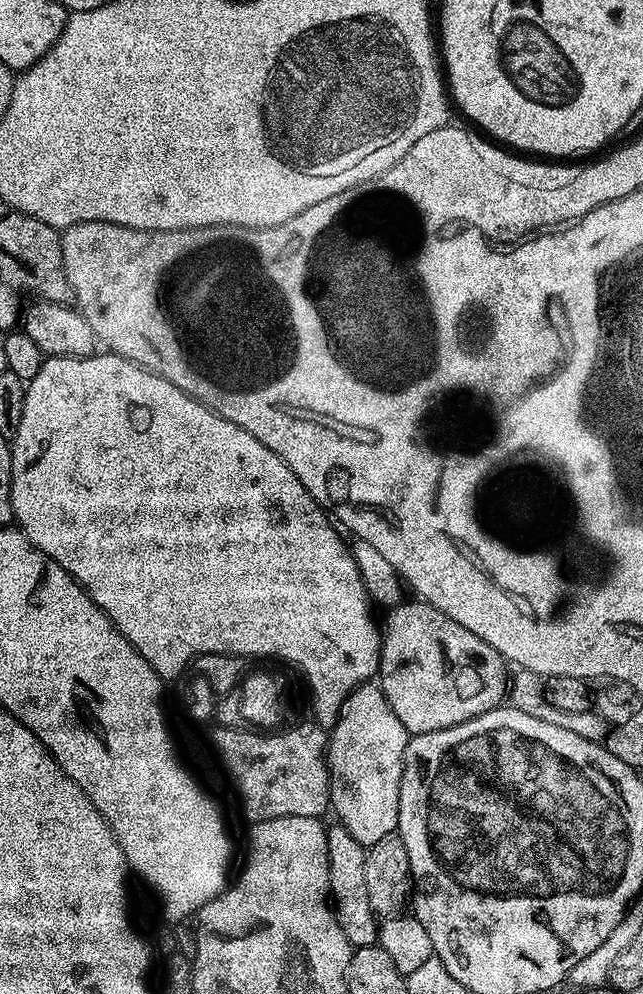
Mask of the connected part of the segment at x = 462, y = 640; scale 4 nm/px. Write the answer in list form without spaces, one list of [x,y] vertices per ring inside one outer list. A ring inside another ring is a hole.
[[[401,602],[395,608],[387,609],[385,616],[388,617],[382,620],[382,631],[380,633],[380,671],[378,673],[378,683],[380,689],[386,694],[386,702],[390,702],[390,710],[394,710],[394,714],[398,714],[398,722],[402,722],[402,726],[406,726],[409,734],[433,732],[434,730],[449,728],[450,726],[458,726],[470,718],[481,716],[490,710],[501,707],[508,695],[510,668],[504,657],[498,654],[498,650],[494,646],[482,642],[482,638],[478,632],[466,630],[466,626],[457,622],[455,616],[442,614],[440,608],[435,608],[434,605],[423,602],[415,602],[416,604],[408,603]]]

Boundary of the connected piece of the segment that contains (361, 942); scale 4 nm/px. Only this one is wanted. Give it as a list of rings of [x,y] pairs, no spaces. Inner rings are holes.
[[[333,823],[327,829],[328,837],[328,890],[330,904],[336,914],[338,926],[342,926],[342,934],[352,943],[353,949],[365,948],[378,940],[378,916],[372,912],[370,899],[367,898],[365,883],[366,848],[340,823]]]

